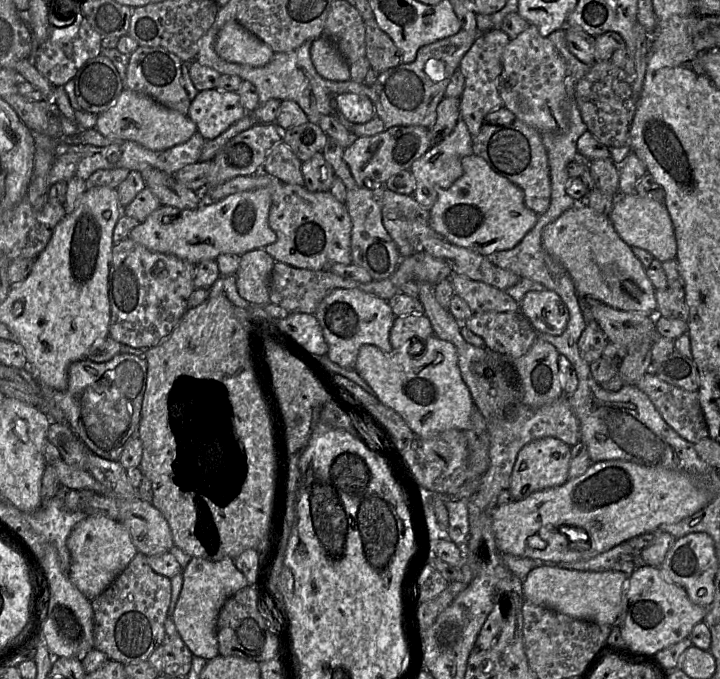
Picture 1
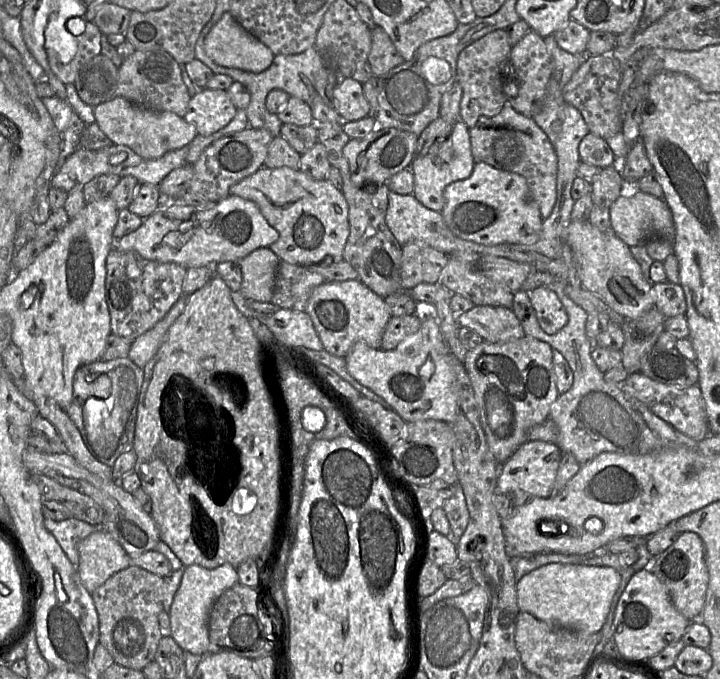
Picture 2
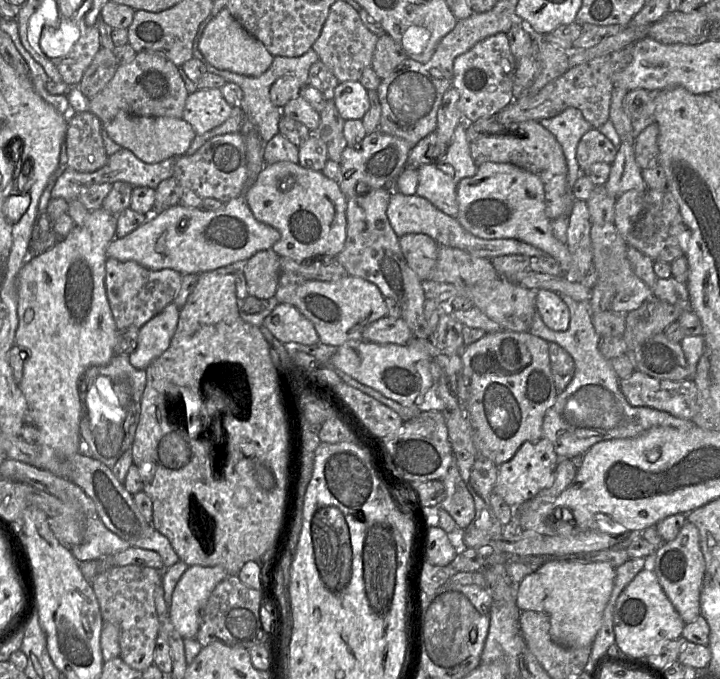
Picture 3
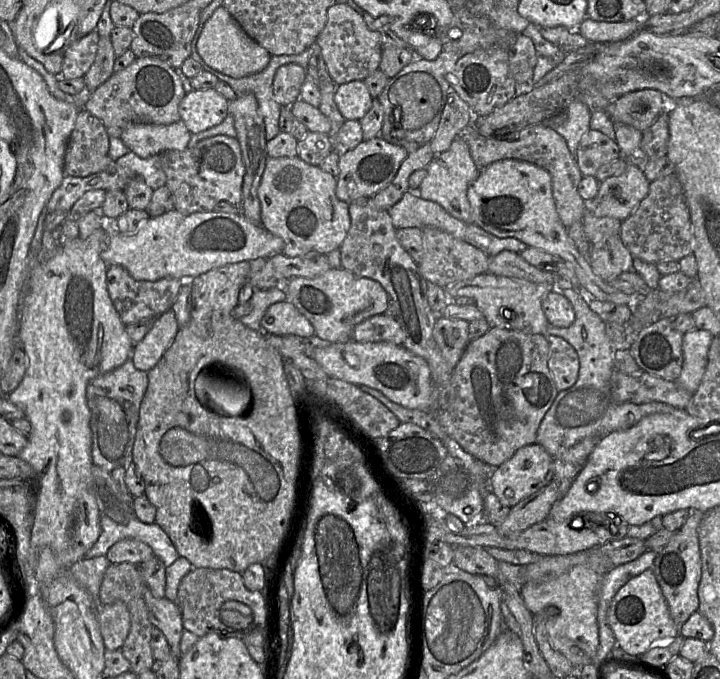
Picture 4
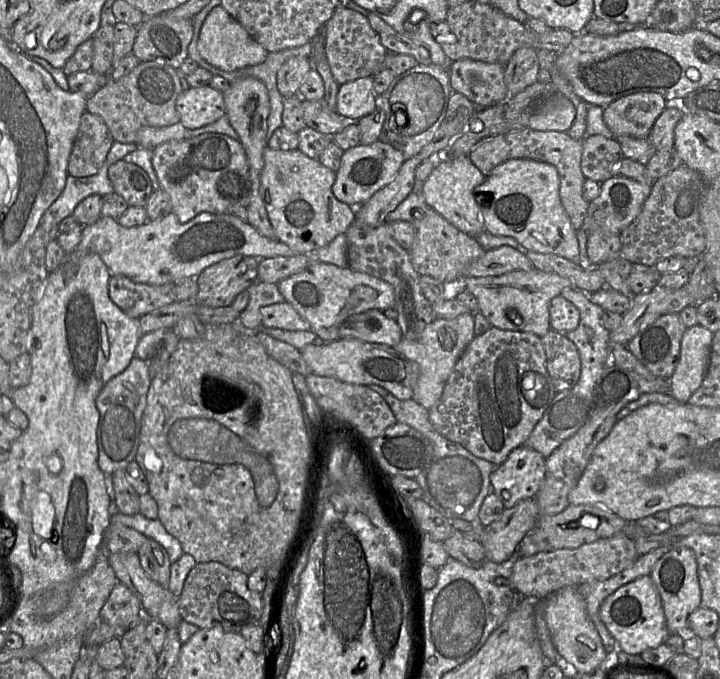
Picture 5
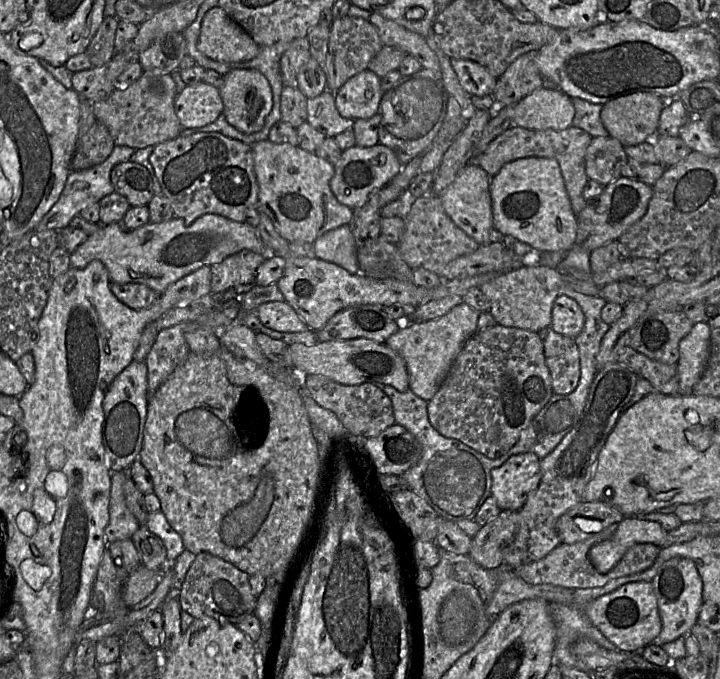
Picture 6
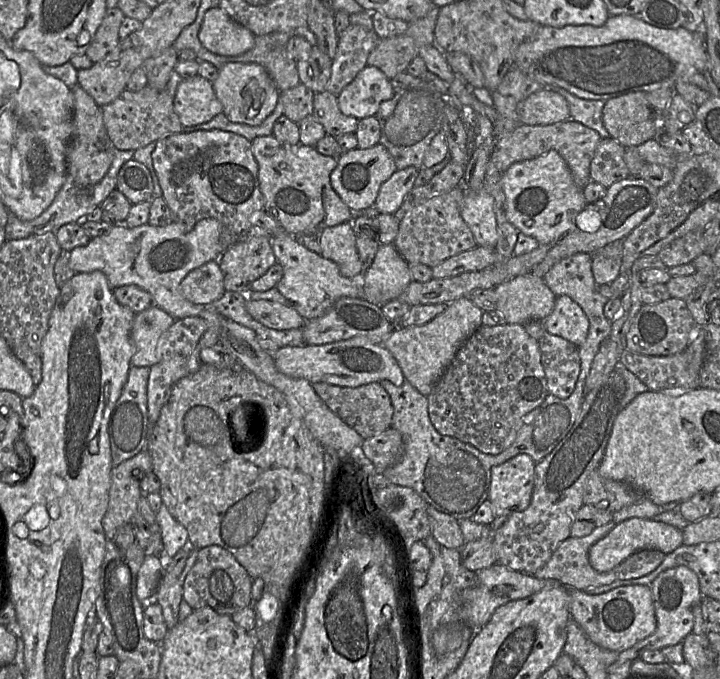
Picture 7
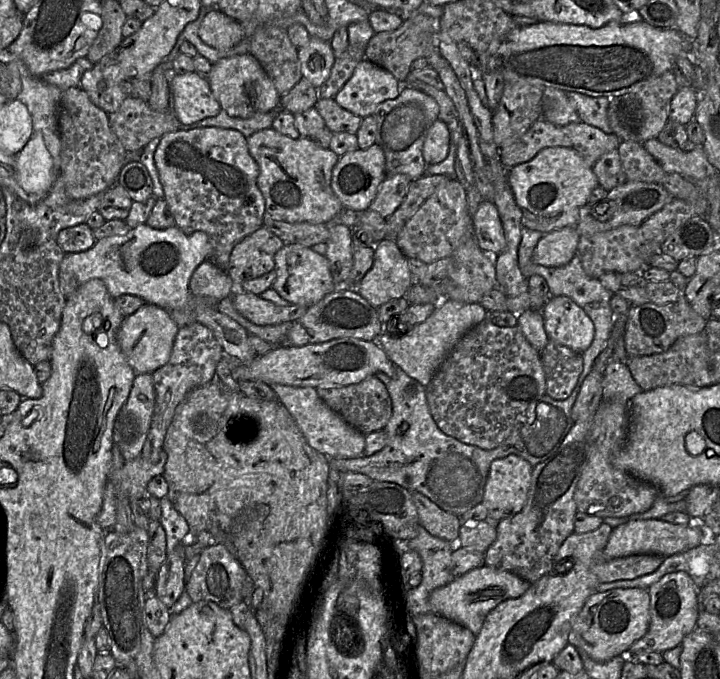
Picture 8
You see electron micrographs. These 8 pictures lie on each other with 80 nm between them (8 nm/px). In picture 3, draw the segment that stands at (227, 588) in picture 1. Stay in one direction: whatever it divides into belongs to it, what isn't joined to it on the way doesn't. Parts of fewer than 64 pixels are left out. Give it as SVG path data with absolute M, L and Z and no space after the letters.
M189 566L176 585L169 619L183 639L196 638L200 611L216 585L228 576L222 566Z

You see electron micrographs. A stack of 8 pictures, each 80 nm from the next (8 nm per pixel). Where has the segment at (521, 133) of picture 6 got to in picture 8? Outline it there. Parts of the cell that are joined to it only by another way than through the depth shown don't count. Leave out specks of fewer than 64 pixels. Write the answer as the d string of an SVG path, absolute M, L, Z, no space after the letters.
M540 118L515 142L508 146L501 147L499 149L499 158L503 166L510 169L533 159L538 152L544 148L562 146L576 150L590 166L593 166L603 154L617 149L621 142L616 134L607 134L599 128L584 122L571 122L566 125L557 125Z

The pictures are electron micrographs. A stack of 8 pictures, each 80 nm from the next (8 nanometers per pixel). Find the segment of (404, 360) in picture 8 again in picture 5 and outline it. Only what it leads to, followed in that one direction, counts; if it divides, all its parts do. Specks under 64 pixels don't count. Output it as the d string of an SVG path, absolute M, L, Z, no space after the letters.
M469 312L454 319L437 318L425 327L418 338L402 338L393 347L419 366L420 374L412 399L427 410L430 410L438 402L457 361L474 336L474 314Z

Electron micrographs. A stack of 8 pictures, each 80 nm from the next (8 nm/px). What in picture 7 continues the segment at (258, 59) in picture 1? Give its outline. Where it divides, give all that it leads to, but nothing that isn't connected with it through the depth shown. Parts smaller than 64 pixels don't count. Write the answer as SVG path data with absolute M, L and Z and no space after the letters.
M219 7L206 11L198 38L210 52L222 56L238 56L254 46L255 36L232 20Z

